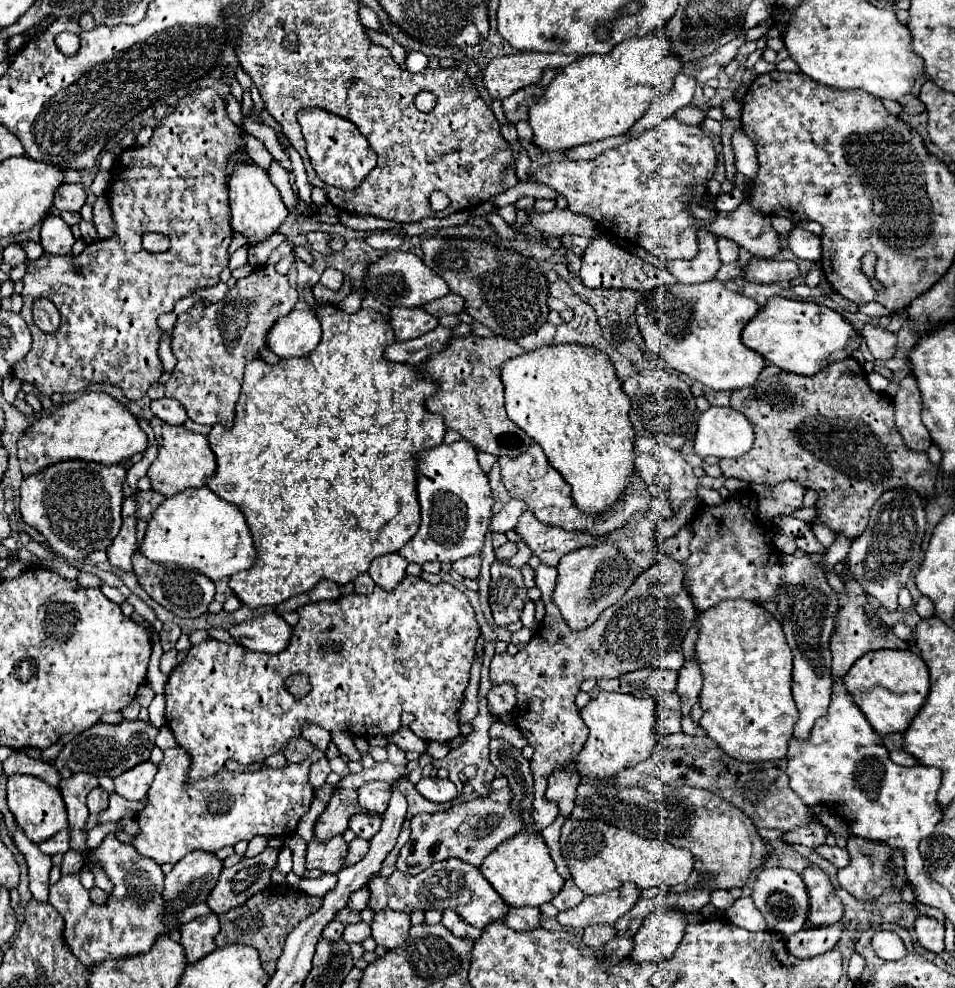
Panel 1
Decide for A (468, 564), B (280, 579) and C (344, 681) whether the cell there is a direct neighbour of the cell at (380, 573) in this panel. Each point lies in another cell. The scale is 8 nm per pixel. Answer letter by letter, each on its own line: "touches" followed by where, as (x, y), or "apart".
A: apart
B: touches (379, 557)
C: touches (392, 589)

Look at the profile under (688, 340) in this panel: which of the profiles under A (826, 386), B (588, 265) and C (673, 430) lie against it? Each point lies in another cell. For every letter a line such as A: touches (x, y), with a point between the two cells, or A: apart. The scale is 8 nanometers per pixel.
A: touches (752, 383)
B: touches (658, 286)
C: touches (680, 375)

